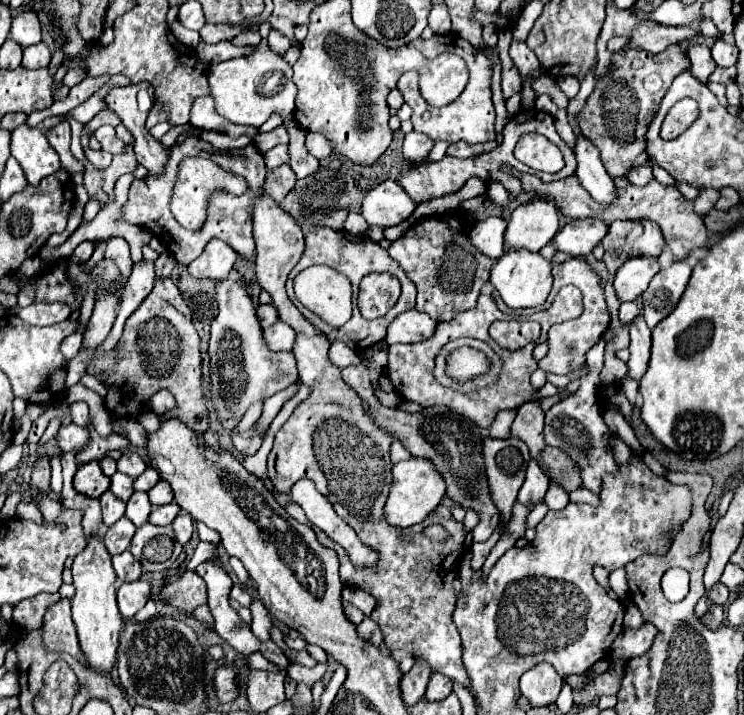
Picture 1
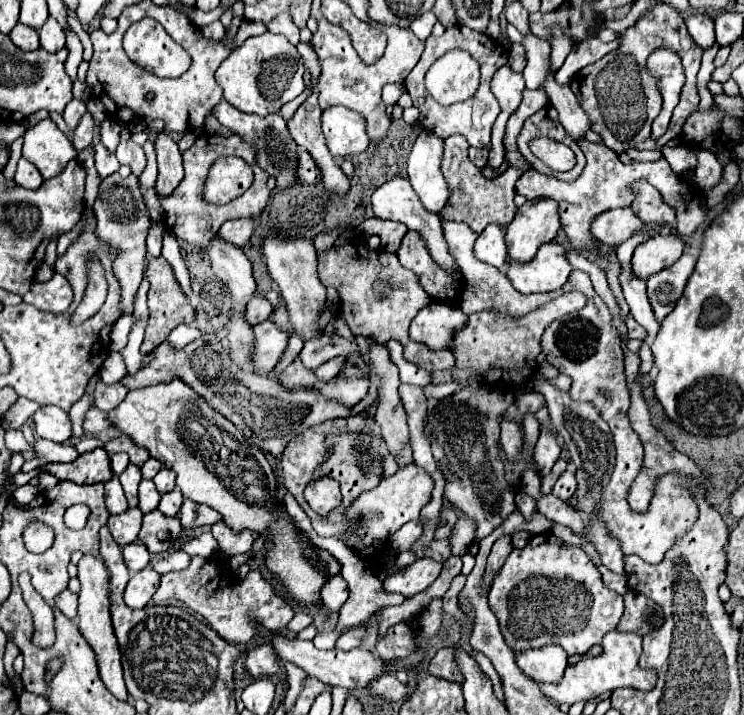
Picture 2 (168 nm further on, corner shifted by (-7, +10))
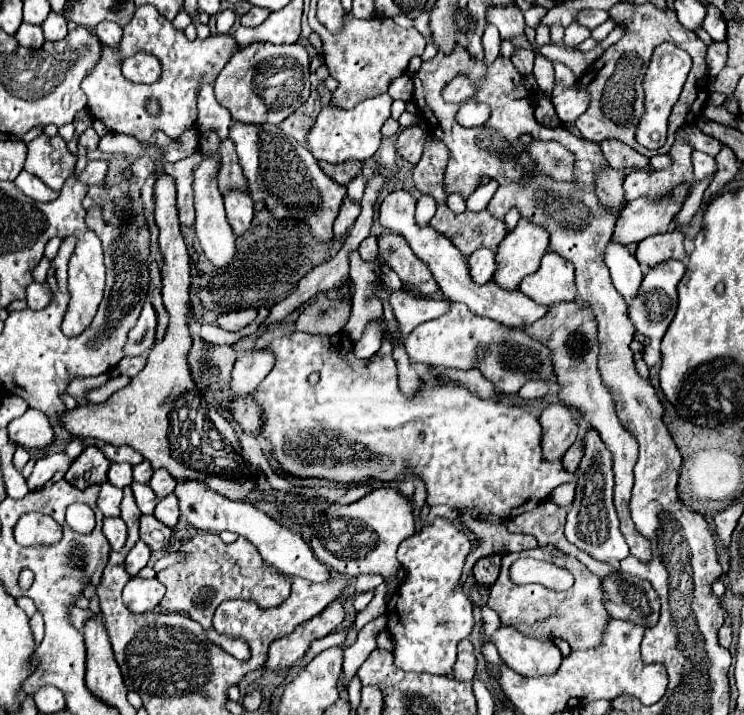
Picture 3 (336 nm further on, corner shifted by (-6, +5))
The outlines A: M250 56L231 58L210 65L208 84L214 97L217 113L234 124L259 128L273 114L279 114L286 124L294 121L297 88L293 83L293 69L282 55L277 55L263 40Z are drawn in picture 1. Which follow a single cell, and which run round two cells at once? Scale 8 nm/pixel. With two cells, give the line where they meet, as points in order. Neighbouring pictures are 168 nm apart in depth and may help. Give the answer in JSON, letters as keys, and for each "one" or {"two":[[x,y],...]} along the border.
{"A":"one"}

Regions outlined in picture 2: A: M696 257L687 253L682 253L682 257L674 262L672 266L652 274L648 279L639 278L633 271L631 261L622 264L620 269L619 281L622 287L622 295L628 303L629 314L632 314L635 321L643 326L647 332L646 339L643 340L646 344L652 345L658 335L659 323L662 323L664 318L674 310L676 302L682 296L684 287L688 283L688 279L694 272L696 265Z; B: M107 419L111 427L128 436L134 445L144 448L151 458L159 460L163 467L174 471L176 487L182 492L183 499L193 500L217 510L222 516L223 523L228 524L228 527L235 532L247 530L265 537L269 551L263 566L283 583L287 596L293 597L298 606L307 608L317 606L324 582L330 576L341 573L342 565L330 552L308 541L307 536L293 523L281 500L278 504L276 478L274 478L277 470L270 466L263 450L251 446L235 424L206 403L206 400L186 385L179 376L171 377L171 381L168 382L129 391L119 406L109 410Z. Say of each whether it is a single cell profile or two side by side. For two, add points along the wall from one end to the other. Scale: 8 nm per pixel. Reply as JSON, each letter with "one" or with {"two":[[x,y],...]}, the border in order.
{"A":{"two":[[647,279],[647,300],[654,317],[659,322]]},"B":"one"}

